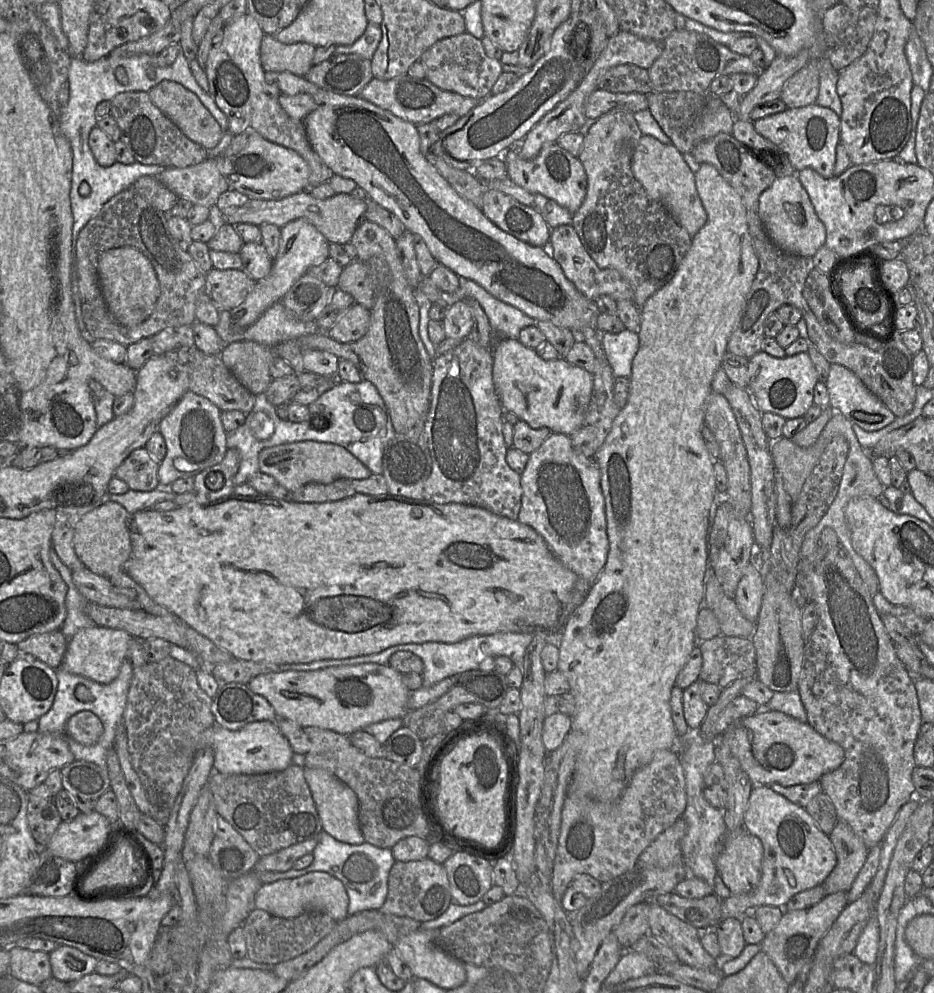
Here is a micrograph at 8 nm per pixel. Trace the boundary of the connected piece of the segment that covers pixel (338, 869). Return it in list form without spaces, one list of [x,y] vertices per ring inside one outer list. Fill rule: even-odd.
[[[322,830],[312,854],[314,860],[307,868],[285,872],[261,871],[257,876],[262,884],[266,884],[280,879],[297,878],[314,871],[324,871],[343,883],[349,897],[349,916],[365,910],[380,909],[384,904],[388,893],[389,872],[396,862],[390,848],[378,848],[366,842],[360,845],[347,844]]]

